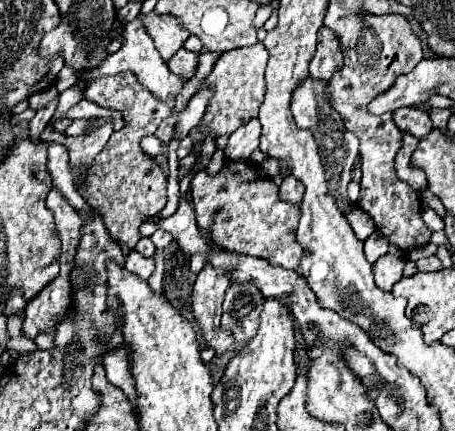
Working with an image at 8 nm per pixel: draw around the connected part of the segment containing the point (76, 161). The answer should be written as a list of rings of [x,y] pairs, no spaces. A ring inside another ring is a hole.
[[[106,123],[104,127],[96,129],[90,135],[80,135],[76,139],[70,139],[70,137],[64,137],[62,133],[56,133],[56,131],[52,131],[52,129],[46,127],[40,133],[40,139],[42,141],[56,141],[56,143],[62,143],[62,145],[68,147],[68,151],[70,151],[70,163],[72,163],[72,173],[76,177],[78,175],[78,167],[82,163],[90,163],[90,159],[94,159],[102,151],[102,147],[110,139],[112,131],[114,131],[112,123]]]

